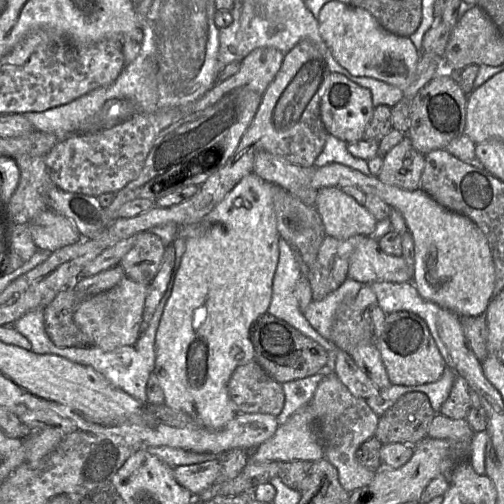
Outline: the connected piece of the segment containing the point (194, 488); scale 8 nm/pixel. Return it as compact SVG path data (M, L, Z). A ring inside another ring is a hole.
M221 460L178 466L173 468L176 481L192 495L197 496L211 487L222 472Z

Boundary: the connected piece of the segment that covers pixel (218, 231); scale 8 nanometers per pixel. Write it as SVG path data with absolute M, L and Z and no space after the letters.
M254 173L244 176L233 189L200 222L205 229L198 236L186 238L186 249L176 273L173 289L164 307L156 334L156 359L154 372L164 392L165 405L188 414L201 425L210 429L220 429L230 422L238 413L228 393L229 380L242 364L255 360L255 348L251 337L251 327L258 318L268 312L273 295L273 278L279 260L279 238L277 220L273 206L273 189L279 186L268 182Z

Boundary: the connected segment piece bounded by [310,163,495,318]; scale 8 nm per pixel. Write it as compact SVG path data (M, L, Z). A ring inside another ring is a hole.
M342 164L316 167L311 188L354 186L365 195L374 195L390 209L399 210L414 241L415 268L413 283L426 301L454 312L460 317L484 315L494 297L495 267L488 241L481 229L468 217L453 212L418 188L413 191L382 183L377 176L365 175Z

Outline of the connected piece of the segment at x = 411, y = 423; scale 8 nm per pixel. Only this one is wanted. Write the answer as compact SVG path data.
M407 393L379 418L375 436L382 445L401 443L415 447L428 437L436 414L424 393Z

